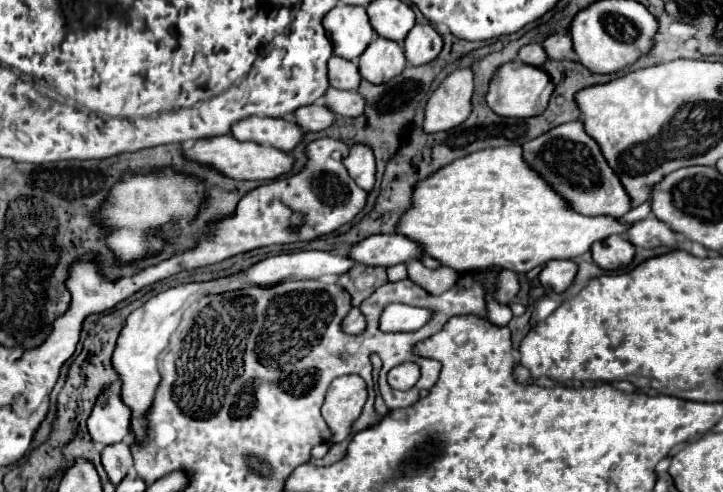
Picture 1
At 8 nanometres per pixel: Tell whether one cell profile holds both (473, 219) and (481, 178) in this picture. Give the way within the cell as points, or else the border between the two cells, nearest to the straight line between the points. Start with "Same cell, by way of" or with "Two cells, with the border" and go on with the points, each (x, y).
Same cell, by way of (476, 202), (490, 193), (495, 188)

